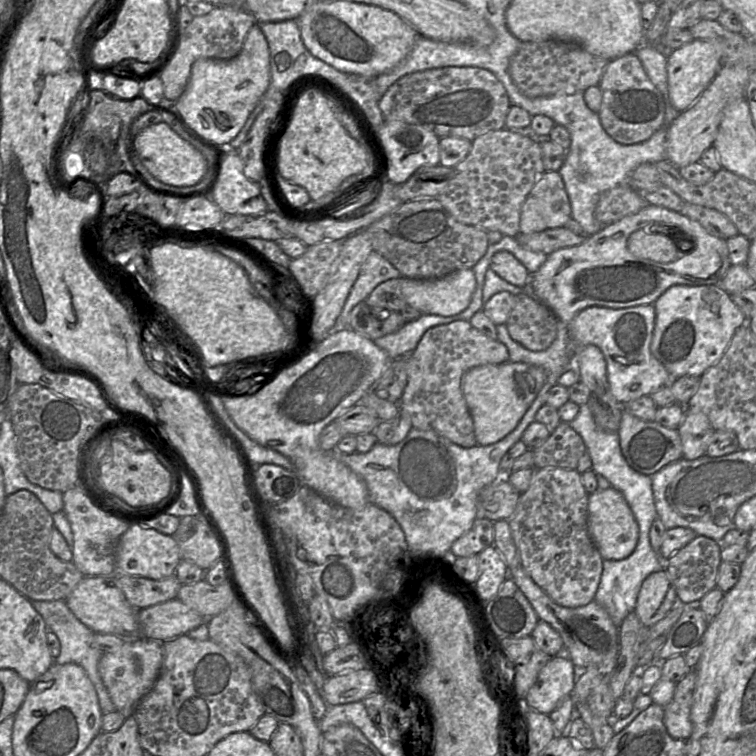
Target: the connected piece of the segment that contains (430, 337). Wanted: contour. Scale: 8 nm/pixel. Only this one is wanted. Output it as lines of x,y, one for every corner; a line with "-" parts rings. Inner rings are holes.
457,320
429,328
416,349
408,356
407,384
400,400
395,403
405,411
412,427
432,431
463,448
477,445
472,416
461,390
463,375
476,366
502,364
509,361
507,347
471,325

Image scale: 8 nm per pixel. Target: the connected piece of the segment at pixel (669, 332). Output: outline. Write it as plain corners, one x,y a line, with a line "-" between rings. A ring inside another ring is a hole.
718,284
673,285
655,302
655,327
651,341
653,356
667,369
672,379
701,375
723,356
736,330
748,319
732,301
730,294
-
714,291
719,298
718,312
712,312
703,300
706,292

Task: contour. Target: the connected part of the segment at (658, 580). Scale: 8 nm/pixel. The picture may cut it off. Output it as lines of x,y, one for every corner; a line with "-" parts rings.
661,569
648,575
642,582
634,612
644,627
651,627
677,603
677,594
668,573

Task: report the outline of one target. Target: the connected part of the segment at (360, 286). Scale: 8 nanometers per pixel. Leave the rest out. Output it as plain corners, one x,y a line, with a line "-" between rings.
373,250
360,269
358,278
337,319
337,327
349,327
351,310
359,302
364,301
375,287
389,279
401,276
401,273
384,256

